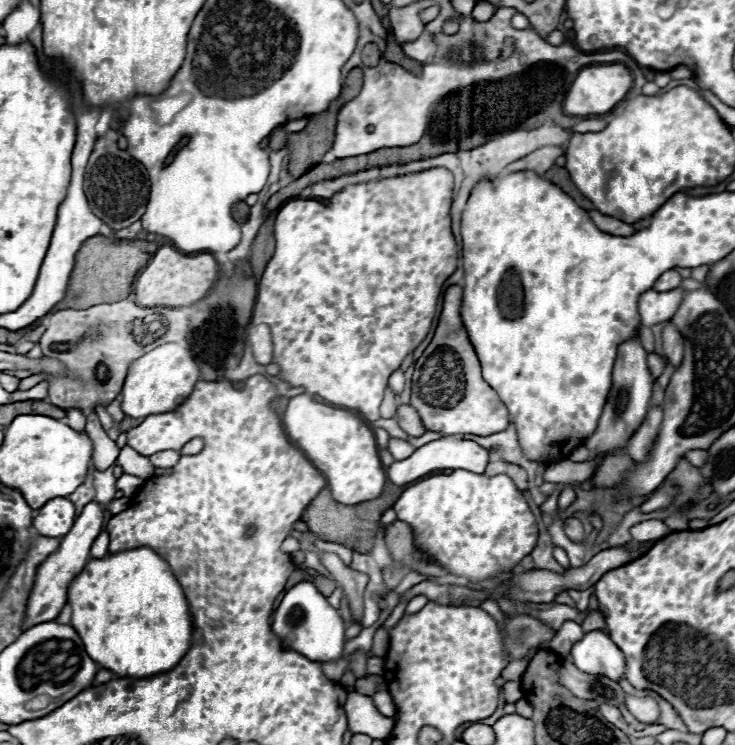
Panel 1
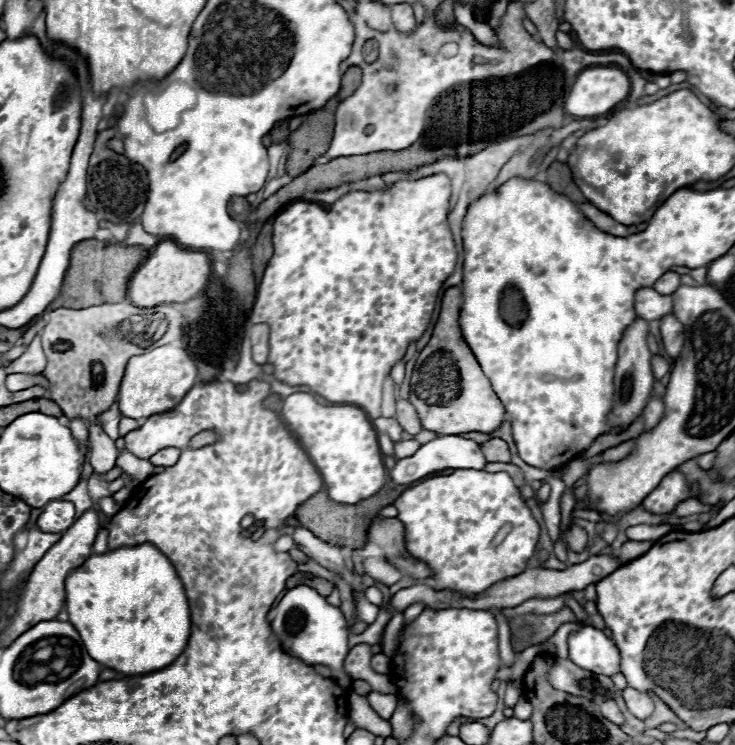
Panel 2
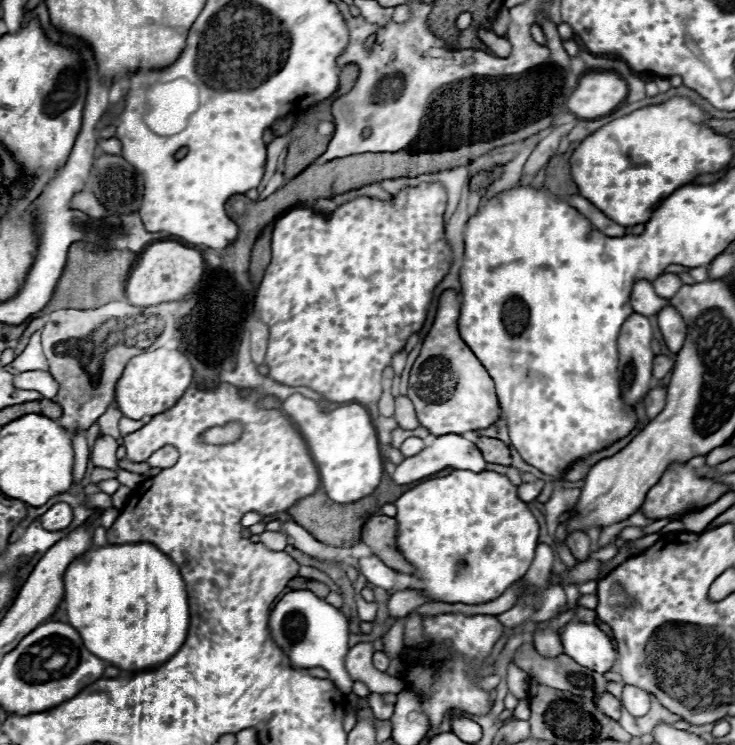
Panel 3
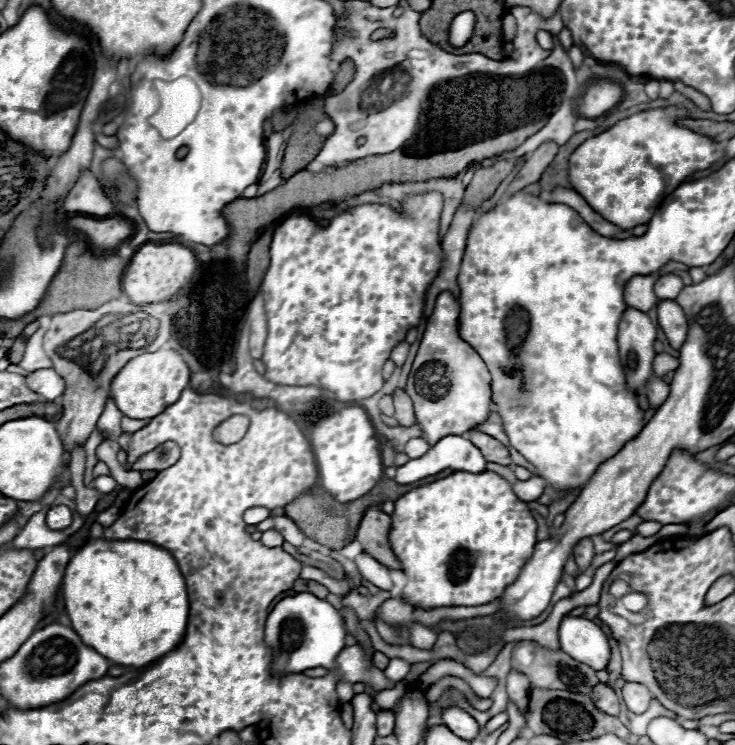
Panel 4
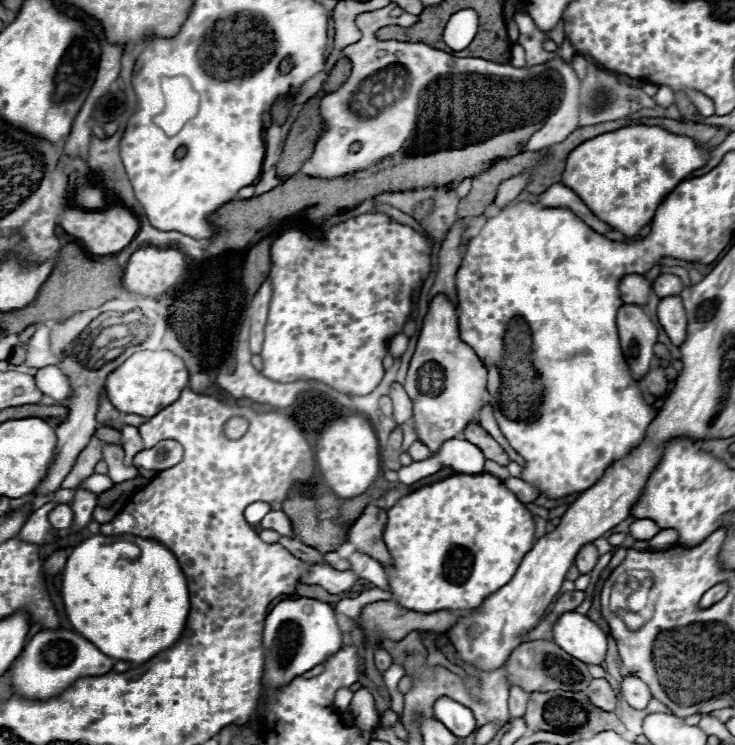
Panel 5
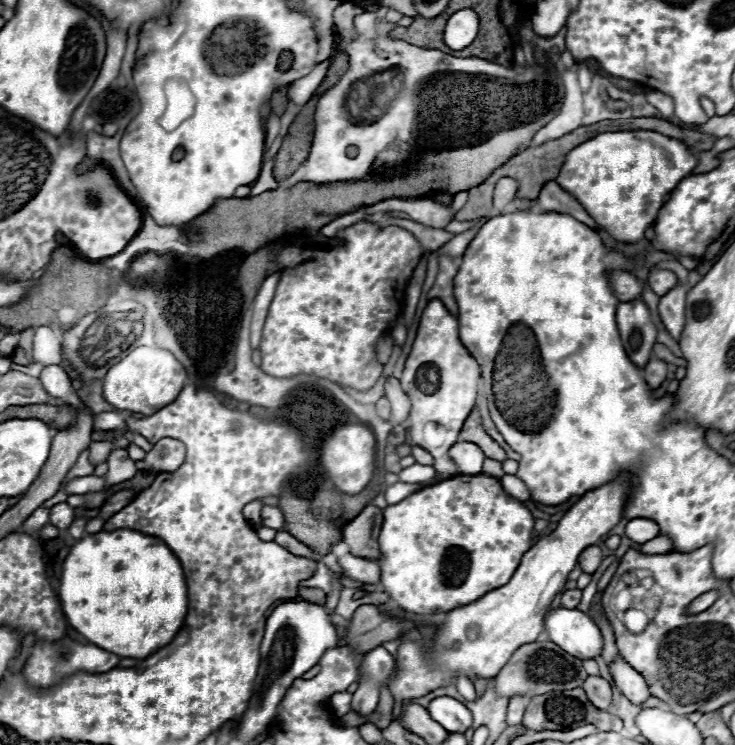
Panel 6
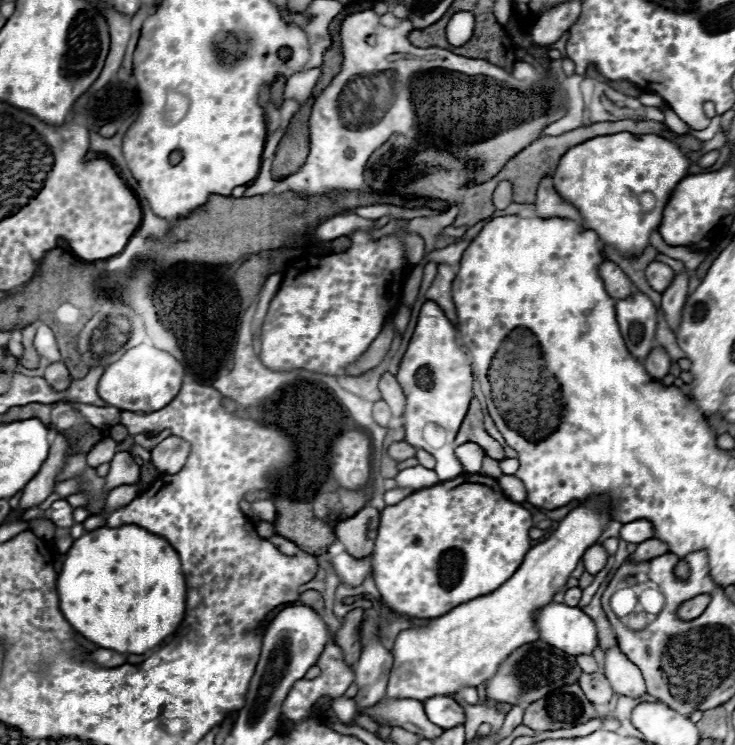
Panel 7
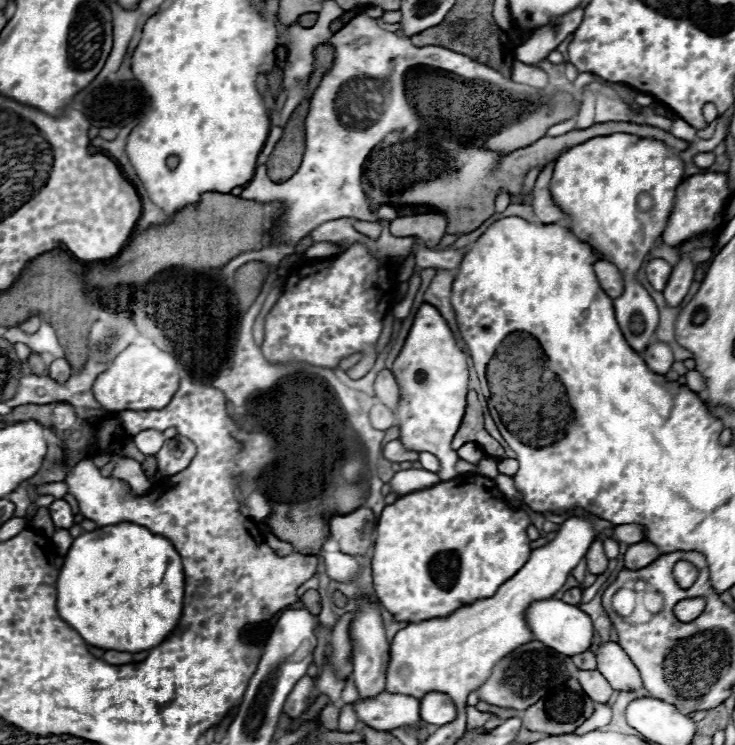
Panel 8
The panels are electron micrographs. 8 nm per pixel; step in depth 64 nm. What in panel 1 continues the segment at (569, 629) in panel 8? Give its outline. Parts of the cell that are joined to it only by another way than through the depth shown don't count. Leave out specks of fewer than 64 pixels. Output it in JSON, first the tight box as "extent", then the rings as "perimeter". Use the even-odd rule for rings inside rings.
{"extent":[572,630,626,682],"perimeter":[[[592,630],[572,646],[572,660],[576,668],[588,674],[606,676],[614,682],[626,678],[626,658],[620,648],[602,632]]]}

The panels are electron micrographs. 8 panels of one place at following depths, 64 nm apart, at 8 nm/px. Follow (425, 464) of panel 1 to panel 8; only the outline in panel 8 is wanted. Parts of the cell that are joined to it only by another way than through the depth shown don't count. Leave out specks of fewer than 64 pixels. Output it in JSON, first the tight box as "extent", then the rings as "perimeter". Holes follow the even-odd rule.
{"extent":[390,444,484,494],"perimeter":[[[464,444],[462,448],[458,448],[458,456],[462,460],[466,460],[468,464],[474,464],[476,466],[484,458],[484,452],[476,444]],[[424,468],[400,470],[390,480],[390,486],[392,486],[392,492],[396,494],[410,494],[416,490],[424,490],[434,486],[434,472],[428,472]]]}

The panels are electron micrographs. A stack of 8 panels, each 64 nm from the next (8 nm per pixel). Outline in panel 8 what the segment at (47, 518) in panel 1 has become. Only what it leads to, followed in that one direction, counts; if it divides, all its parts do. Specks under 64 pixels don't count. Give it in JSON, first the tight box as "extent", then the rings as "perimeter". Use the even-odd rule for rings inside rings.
{"extent":[48,500,74,528],"perimeter":[[[54,500],[48,510],[50,510],[50,516],[52,516],[56,528],[70,528],[74,524],[74,514],[66,500]]]}

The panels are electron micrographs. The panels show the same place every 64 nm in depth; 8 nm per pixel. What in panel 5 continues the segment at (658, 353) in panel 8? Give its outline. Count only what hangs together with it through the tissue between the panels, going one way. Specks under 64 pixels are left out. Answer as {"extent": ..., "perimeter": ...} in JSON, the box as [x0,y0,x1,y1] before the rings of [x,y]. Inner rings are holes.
{"extent":[642,368,668,398],"perimeter":[[[652,368],[648,372],[648,376],[644,376],[642,384],[646,386],[646,390],[656,396],[656,398],[664,398],[666,396],[666,388],[668,388],[668,382],[666,382],[666,376],[664,376],[664,370],[662,368]]]}

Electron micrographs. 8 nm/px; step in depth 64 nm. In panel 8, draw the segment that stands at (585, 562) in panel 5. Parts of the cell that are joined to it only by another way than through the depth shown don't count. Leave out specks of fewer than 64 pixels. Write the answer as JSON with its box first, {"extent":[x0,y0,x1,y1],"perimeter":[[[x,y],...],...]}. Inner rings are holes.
{"extent":[586,540,608,574],"perimeter":[[[596,540],[590,546],[590,550],[586,554],[586,564],[588,564],[588,572],[592,572],[592,574],[602,574],[606,570],[608,558],[604,554],[604,548],[602,548],[602,542],[600,540]]]}

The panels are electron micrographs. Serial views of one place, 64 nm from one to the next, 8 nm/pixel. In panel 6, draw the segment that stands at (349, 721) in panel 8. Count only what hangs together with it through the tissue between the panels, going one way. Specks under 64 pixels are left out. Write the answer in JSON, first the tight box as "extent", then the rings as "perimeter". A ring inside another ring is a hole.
{"extent":[334,692,352,716],"perimeter":[[[336,692],[336,696],[334,696],[334,714],[344,716],[346,712],[350,712],[350,702],[352,702],[350,692]]]}

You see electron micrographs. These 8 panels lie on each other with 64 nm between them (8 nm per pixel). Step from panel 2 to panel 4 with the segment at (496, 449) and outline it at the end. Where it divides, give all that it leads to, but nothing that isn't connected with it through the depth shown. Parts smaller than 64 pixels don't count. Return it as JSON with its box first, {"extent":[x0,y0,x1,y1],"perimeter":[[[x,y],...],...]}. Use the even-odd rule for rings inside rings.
{"extent":[472,430,512,466],"perimeter":[[[472,430],[472,442],[474,442],[474,446],[478,446],[482,450],[484,458],[488,462],[496,462],[496,464],[502,464],[502,466],[512,464],[508,448],[504,444],[500,444],[496,438],[492,438],[488,434],[482,434],[478,430]]]}

